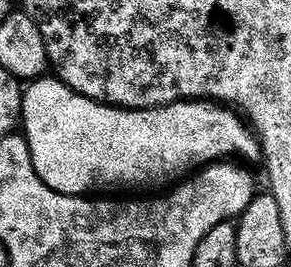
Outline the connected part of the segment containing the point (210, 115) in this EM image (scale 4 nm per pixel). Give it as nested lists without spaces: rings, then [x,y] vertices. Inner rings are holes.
[[[54,76],[32,78],[23,86],[21,133],[29,144],[31,163],[37,176],[57,192],[80,196],[106,191],[103,190],[106,186],[127,190],[123,192],[139,192],[142,186],[166,187],[212,162],[232,156],[258,159],[261,154],[255,131],[226,104],[210,100],[180,100],[168,106],[151,106],[147,110],[124,110],[121,106],[107,106],[104,102],[81,96]]]

